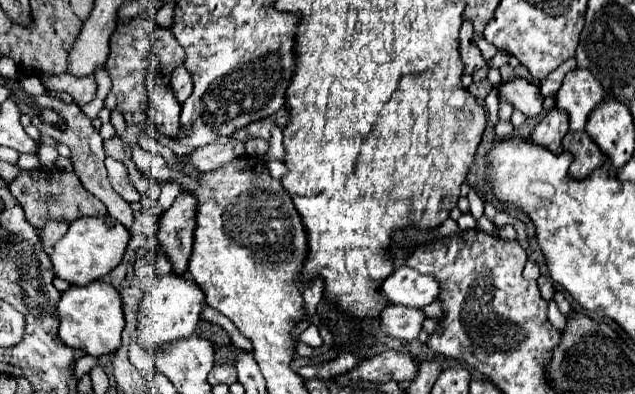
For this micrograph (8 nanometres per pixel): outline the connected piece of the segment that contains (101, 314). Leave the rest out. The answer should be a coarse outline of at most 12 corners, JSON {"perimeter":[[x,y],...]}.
{"perimeter":[[107,281],[71,285],[57,305],[71,349],[115,353],[123,301]]}

